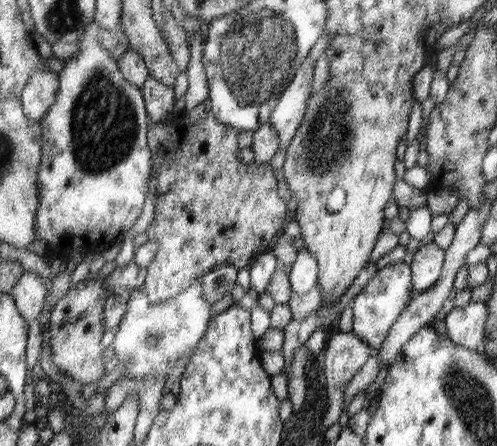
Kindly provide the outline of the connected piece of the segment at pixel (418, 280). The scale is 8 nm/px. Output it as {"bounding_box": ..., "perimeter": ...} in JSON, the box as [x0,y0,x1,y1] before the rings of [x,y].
{"bounding_box":[411,242,444,293],"perimeter":[[[433,242],[422,244],[411,263],[411,283],[419,293],[428,291],[443,274],[444,249]]]}

